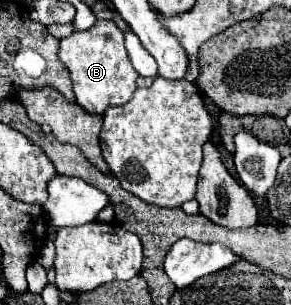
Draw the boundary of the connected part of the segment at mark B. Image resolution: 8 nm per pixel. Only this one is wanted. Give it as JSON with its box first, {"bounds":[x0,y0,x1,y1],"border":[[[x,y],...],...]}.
{"bounds":[61,20,137,115],"border":[[[99,20],[87,31],[77,31],[61,41],[61,61],[71,73],[77,103],[101,115],[107,107],[125,105],[137,89],[137,71],[133,69],[124,45],[124,33],[112,20]]]}

